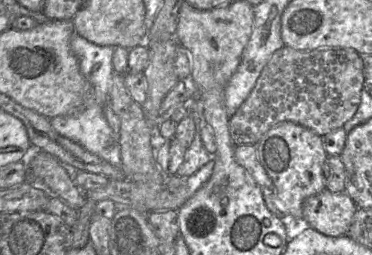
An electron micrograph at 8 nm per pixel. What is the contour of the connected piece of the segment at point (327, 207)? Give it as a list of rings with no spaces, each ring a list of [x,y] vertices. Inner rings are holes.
[[[324,189],[304,200],[301,223],[323,235],[339,237],[346,235],[356,210],[345,192],[332,193]]]

